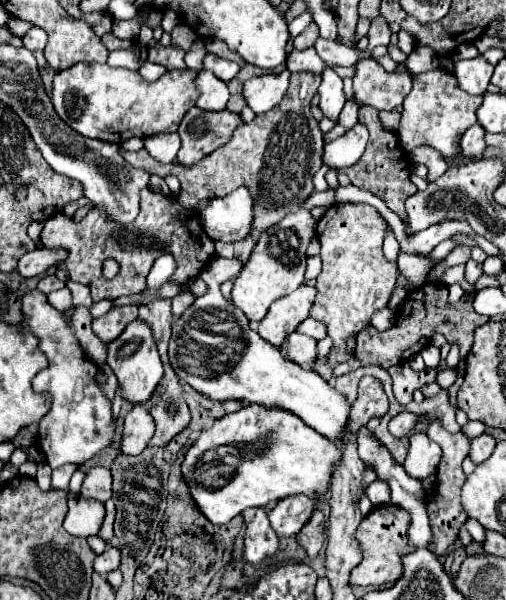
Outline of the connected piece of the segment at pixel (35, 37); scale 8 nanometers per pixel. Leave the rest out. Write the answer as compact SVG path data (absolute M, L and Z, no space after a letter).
M32 27L32 29L22 37L22 43L24 43L24 47L30 49L30 51L44 49L44 45L46 45L46 33L44 33L44 29Z

